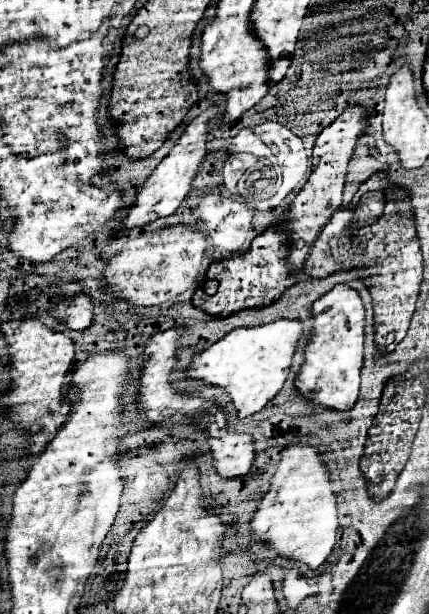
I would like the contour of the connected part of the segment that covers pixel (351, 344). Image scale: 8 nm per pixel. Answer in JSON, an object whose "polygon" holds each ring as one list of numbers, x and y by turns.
{"polygon":[[337,285,311,305,313,329,307,339,305,359,295,379,295,389,311,403,333,409,353,409,359,395,359,373,363,365,363,323,365,307,357,291]]}

